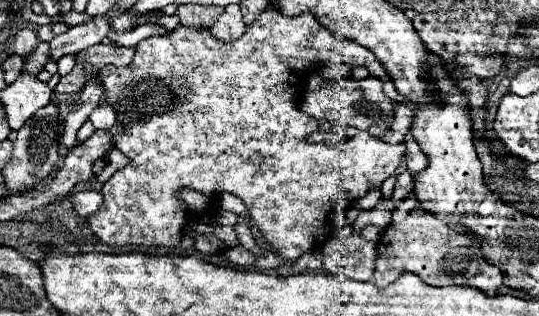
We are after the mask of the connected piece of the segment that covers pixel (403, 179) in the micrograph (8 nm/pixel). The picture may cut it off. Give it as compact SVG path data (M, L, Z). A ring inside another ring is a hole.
M403 170L399 176L397 176L397 184L395 184L395 190L393 190L393 198L399 202L403 198L407 198L407 194L413 192L413 176Z

